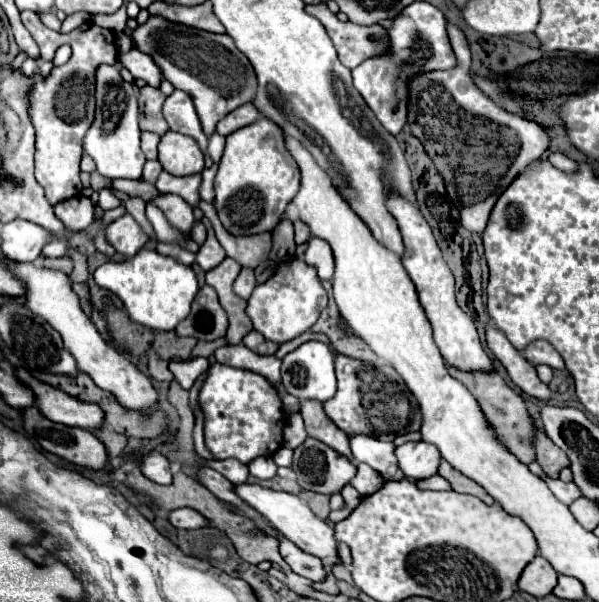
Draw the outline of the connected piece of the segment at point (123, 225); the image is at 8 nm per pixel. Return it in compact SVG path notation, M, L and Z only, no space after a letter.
M130 214L106 224L104 236L116 248L116 252L138 252L148 242L148 236Z

